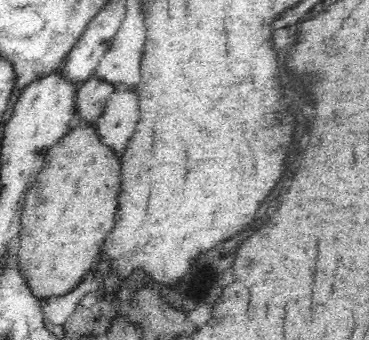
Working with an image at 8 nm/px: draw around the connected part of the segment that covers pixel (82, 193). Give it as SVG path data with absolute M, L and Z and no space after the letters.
M95 71L81 84L76 120L68 133L48 149L48 153L44 155L42 169L36 173L36 181L32 181L34 185L30 185L26 194L16 241L17 258L25 278L29 279L29 286L33 289L34 295L41 299L71 292L80 281L84 281L96 266L108 233L114 229L118 195L122 189L122 161L100 139L96 121L104 113L109 97L116 89L118 87L100 77Z

